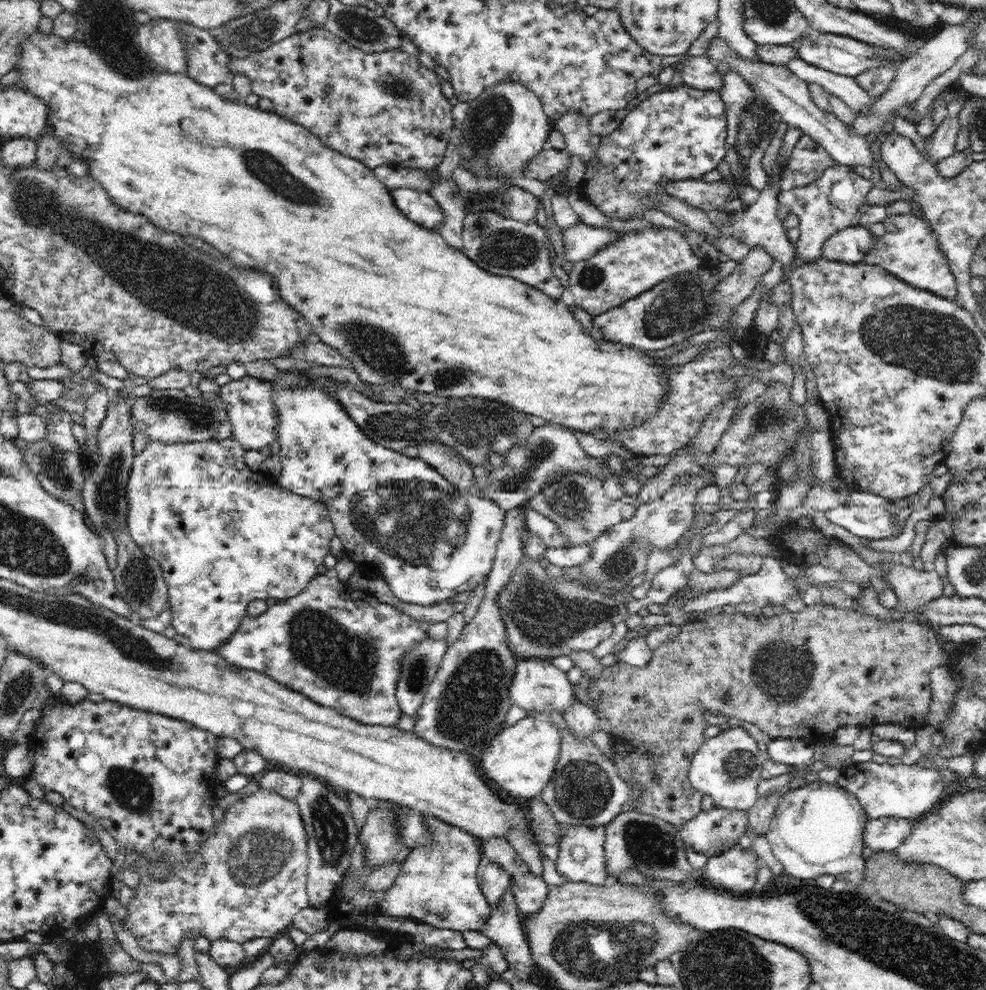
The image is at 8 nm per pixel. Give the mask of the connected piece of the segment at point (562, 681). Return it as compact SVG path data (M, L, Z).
M523 659L514 664L514 674L510 678L509 700L524 710L546 710L551 715L552 710L563 710L566 704L575 696L567 672L560 671L550 660Z

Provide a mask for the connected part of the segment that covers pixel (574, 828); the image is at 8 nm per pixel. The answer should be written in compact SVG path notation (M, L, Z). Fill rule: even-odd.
M566 824L564 838L560 844L558 856L555 860L557 870L572 882L589 882L590 884L605 885L606 869L605 846L608 840L607 825L598 824Z

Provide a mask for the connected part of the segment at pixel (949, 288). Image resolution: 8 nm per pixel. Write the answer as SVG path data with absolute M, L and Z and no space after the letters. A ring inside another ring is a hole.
M890 214L882 220L884 234L876 236L862 261L888 271L896 279L917 289L936 293L951 301L957 298L957 280L950 261L942 250L936 229L926 216L916 214Z

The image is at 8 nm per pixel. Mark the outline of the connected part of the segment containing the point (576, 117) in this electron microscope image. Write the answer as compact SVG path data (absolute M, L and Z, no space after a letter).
M569 109L562 117L553 121L554 129L564 135L566 151L576 157L582 157L584 161L590 160L595 152L595 147L589 143L591 136L589 122L590 119L576 109Z

